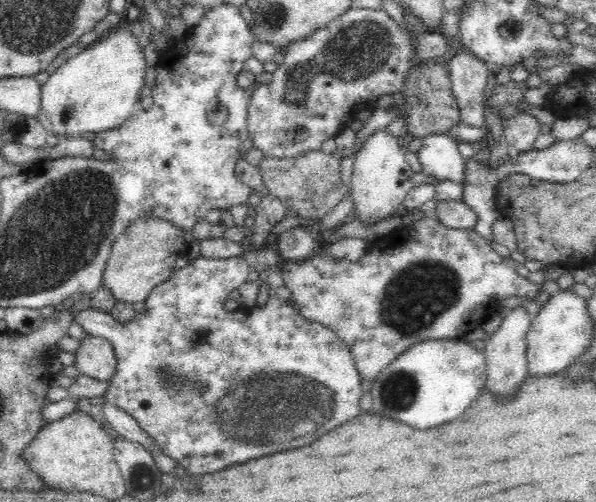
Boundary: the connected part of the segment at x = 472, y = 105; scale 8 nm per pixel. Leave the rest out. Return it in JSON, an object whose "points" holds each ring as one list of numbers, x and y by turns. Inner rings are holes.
{"points":[[462,46,450,60,452,91,459,105,459,122,485,129,483,91,492,67]]}

